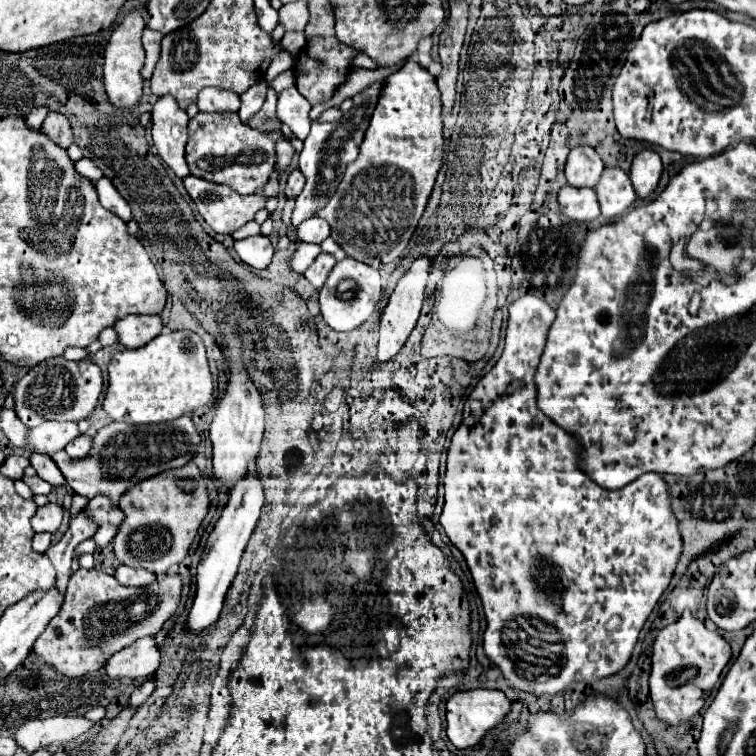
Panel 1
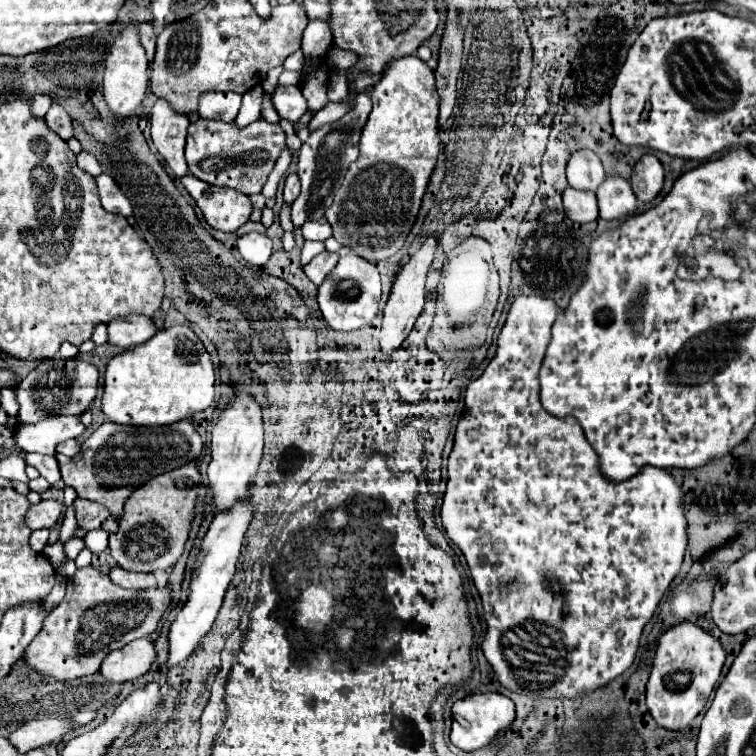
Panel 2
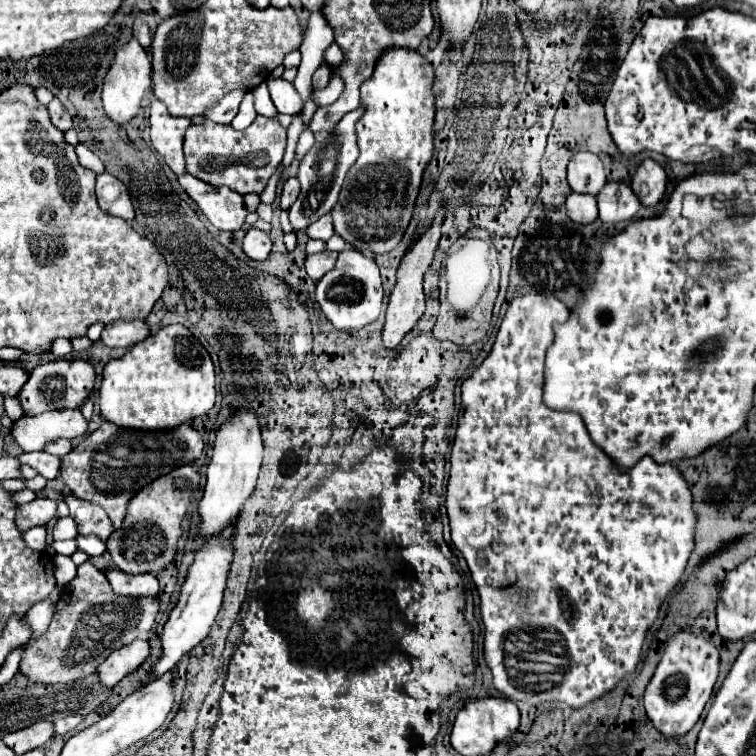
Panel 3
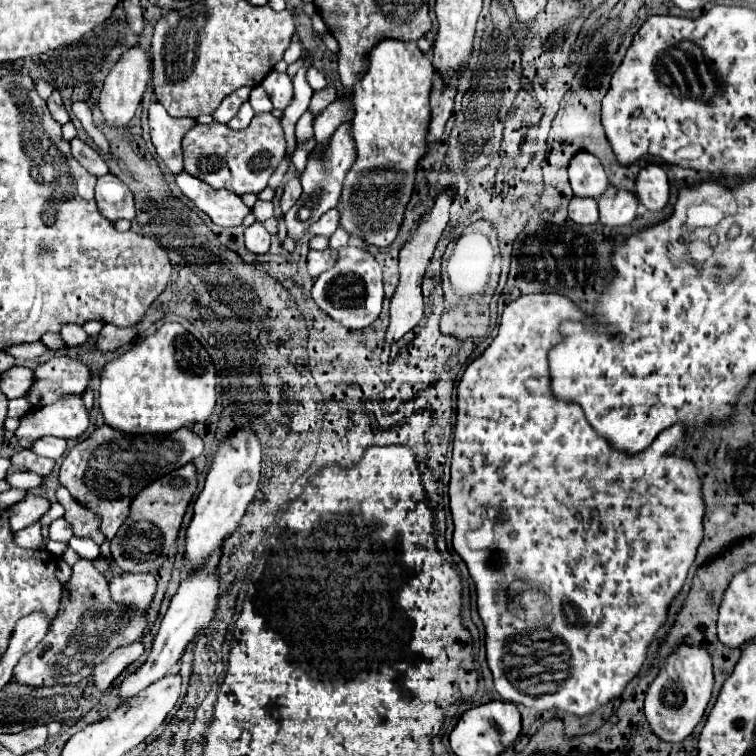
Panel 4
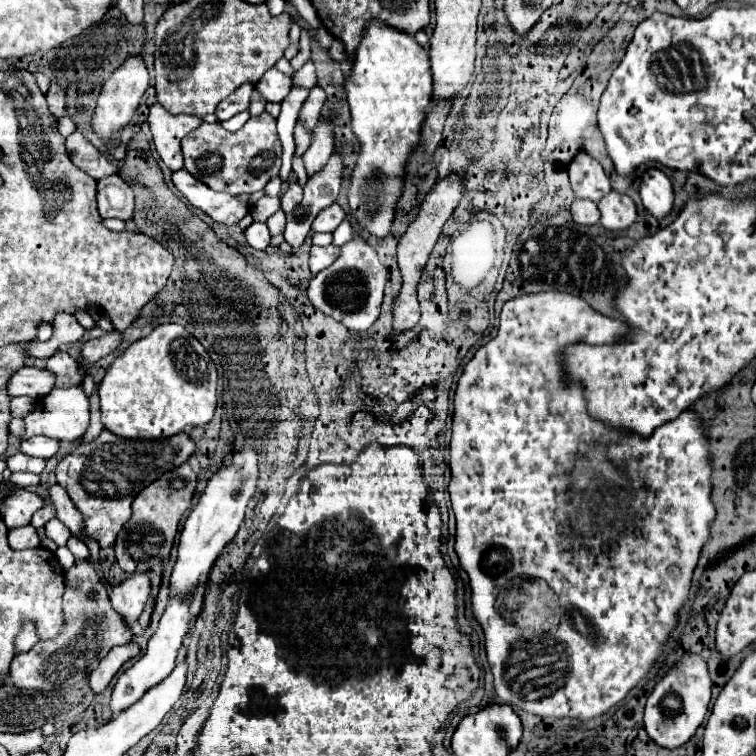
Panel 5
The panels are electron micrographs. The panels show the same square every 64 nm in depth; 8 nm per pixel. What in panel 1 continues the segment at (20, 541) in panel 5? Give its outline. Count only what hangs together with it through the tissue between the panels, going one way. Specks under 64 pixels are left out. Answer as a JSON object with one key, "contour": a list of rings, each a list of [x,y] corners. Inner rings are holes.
{"contour":[[[40,532],[40,534],[34,534],[34,540],[32,540],[32,548],[36,552],[46,552],[50,546],[50,534],[48,532]]]}

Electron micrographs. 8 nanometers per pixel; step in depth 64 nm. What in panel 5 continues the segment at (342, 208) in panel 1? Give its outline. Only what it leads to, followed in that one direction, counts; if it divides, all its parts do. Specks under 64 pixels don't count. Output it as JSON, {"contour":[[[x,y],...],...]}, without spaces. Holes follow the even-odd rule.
{"contour":[[[370,20],[364,26],[362,42],[354,52],[352,70],[344,80],[344,90],[346,90],[346,102],[350,106],[350,114],[352,114],[352,132],[362,144],[360,158],[352,172],[348,202],[350,202],[352,214],[358,220],[358,228],[378,238],[384,238],[390,234],[390,226],[394,220],[394,204],[402,192],[404,164],[406,164],[408,152],[414,144],[418,144],[420,126],[432,96],[432,74],[430,74],[428,52],[414,40],[414,36],[408,36],[408,32],[400,32],[398,28],[392,28],[380,20]]]}

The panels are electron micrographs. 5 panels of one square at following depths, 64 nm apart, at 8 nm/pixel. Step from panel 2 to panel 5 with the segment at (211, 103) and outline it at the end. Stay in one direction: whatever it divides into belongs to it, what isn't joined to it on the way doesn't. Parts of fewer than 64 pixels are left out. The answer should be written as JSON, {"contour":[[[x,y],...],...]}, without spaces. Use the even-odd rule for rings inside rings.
{"contour":[[[244,84],[244,86],[236,88],[236,92],[232,92],[232,96],[224,98],[224,100],[218,104],[218,108],[216,108],[216,116],[218,116],[218,120],[222,122],[222,120],[228,120],[228,118],[236,116],[238,112],[248,110],[252,90],[254,90],[252,84]]]}

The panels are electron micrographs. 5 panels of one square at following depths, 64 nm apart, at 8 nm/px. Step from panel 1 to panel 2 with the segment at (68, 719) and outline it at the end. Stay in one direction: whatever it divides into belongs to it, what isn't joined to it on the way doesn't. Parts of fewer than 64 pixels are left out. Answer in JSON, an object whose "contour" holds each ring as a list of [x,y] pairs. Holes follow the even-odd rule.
{"contour":[[[42,716],[20,726],[8,736],[8,740],[20,754],[26,754],[38,746],[64,738],[70,730],[72,726],[66,716]]]}

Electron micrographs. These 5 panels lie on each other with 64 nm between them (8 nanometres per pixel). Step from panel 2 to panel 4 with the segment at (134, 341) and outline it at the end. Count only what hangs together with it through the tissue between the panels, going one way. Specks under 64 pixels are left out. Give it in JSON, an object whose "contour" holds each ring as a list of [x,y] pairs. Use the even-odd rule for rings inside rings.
{"contour":[[[106,324],[96,340],[98,352],[112,352],[124,344],[128,344],[136,336],[136,328],[116,328],[112,324]]]}

